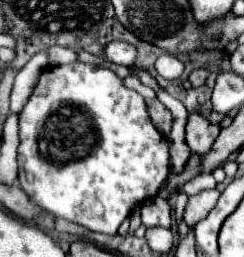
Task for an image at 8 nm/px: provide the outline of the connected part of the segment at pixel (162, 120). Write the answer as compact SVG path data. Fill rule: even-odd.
M158 97L148 99L148 101L146 101L146 107L148 107L148 115L150 115L154 127L156 127L164 137L168 137L168 135L170 135L170 127L172 127L172 115L170 115L170 111L158 101Z

